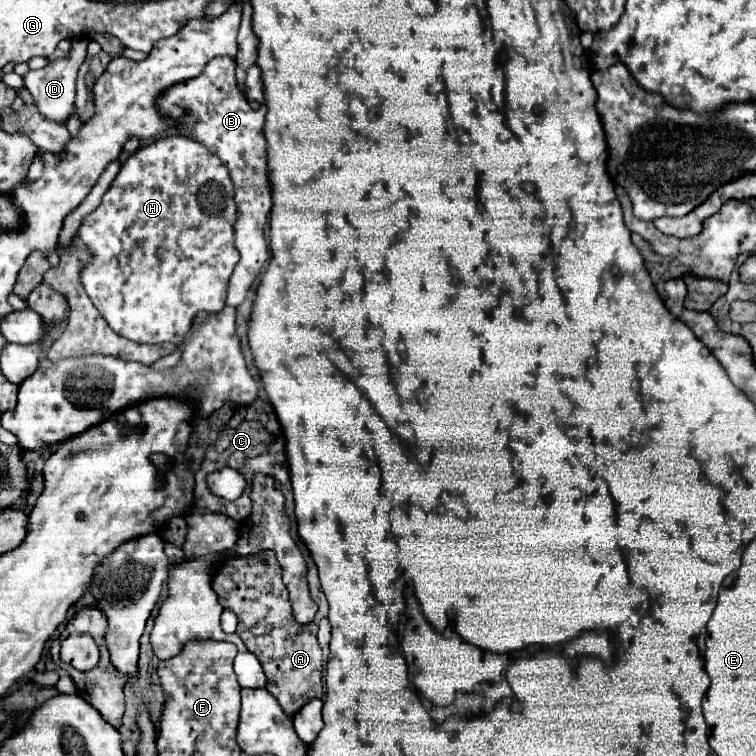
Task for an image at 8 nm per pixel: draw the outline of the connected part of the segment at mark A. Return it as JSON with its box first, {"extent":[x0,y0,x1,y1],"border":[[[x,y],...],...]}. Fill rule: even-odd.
{"extent":[213,550,323,714],"border":[[[265,550],[257,556],[227,556],[219,566],[213,578],[213,590],[219,596],[219,604],[237,616],[237,634],[245,642],[247,650],[253,652],[265,674],[267,674],[267,690],[279,700],[285,714],[295,714],[309,700],[323,698],[323,658],[321,646],[317,642],[317,624],[301,626],[293,622],[289,592],[281,580],[281,566],[275,558],[275,552]]]}

